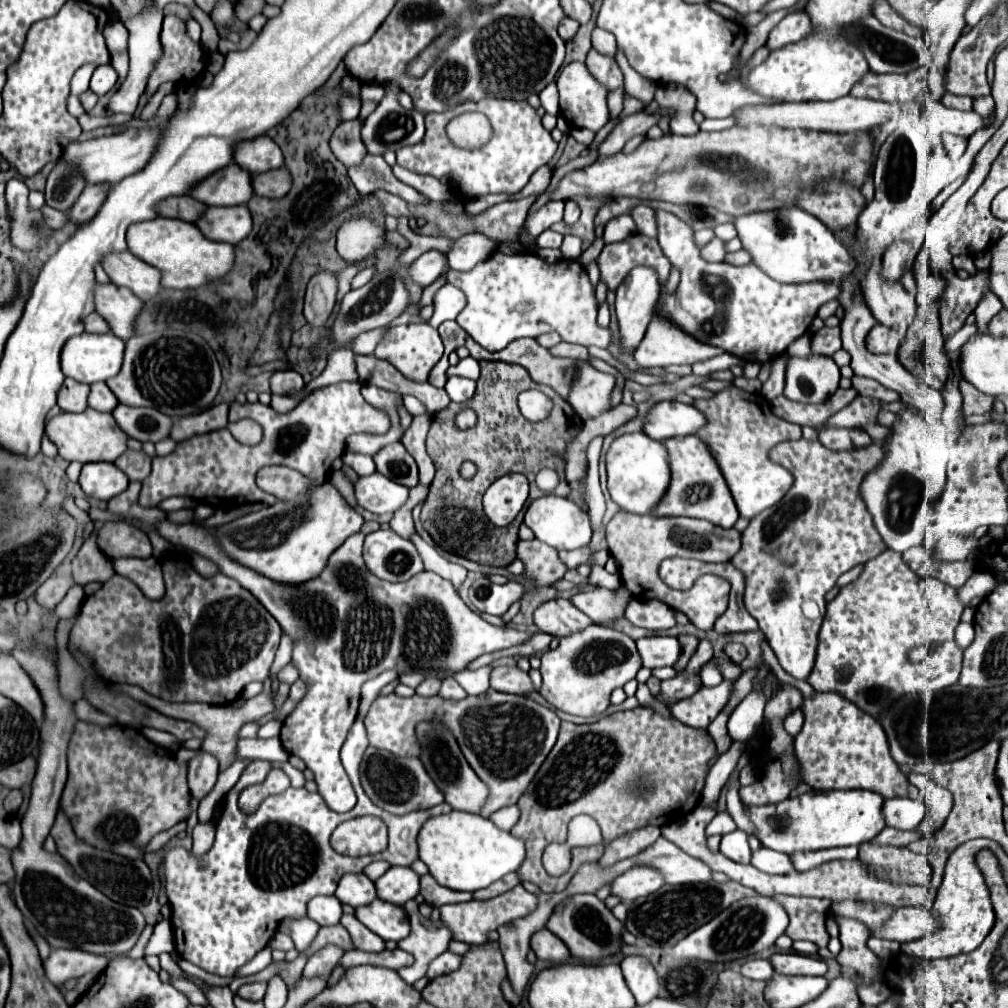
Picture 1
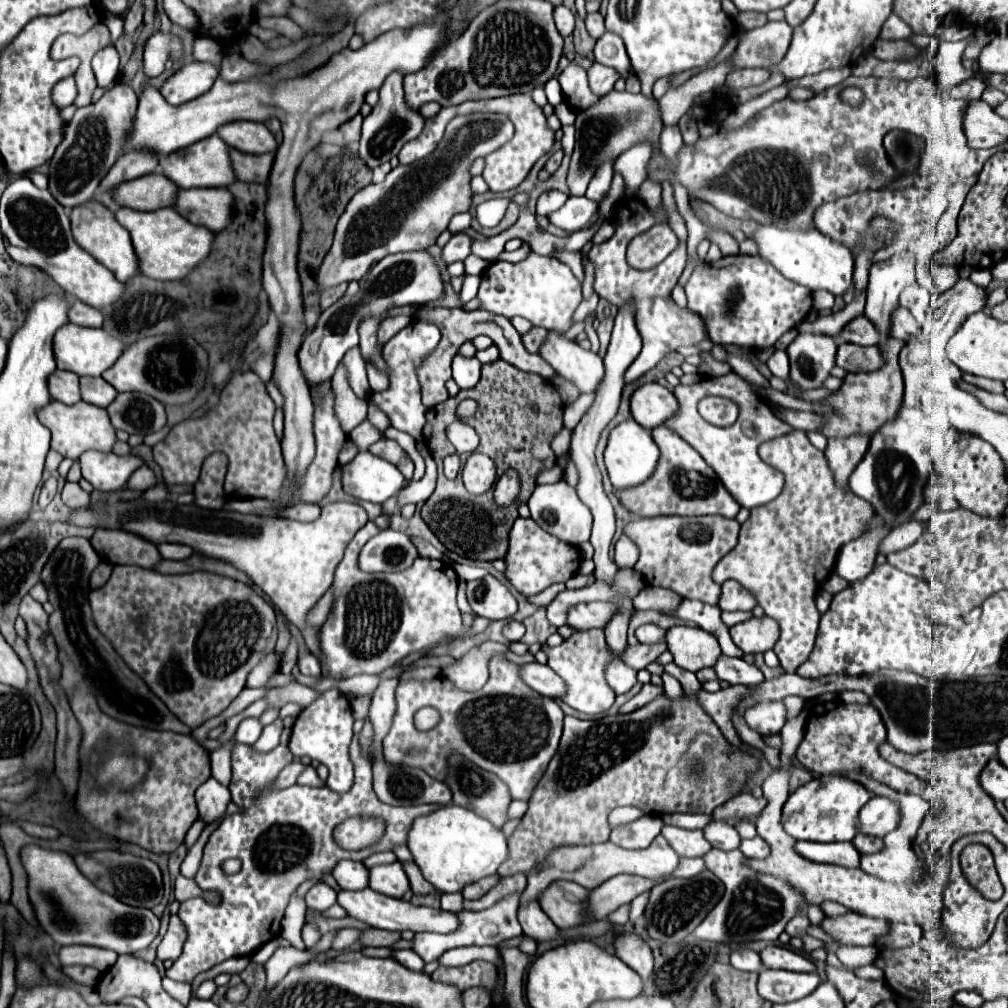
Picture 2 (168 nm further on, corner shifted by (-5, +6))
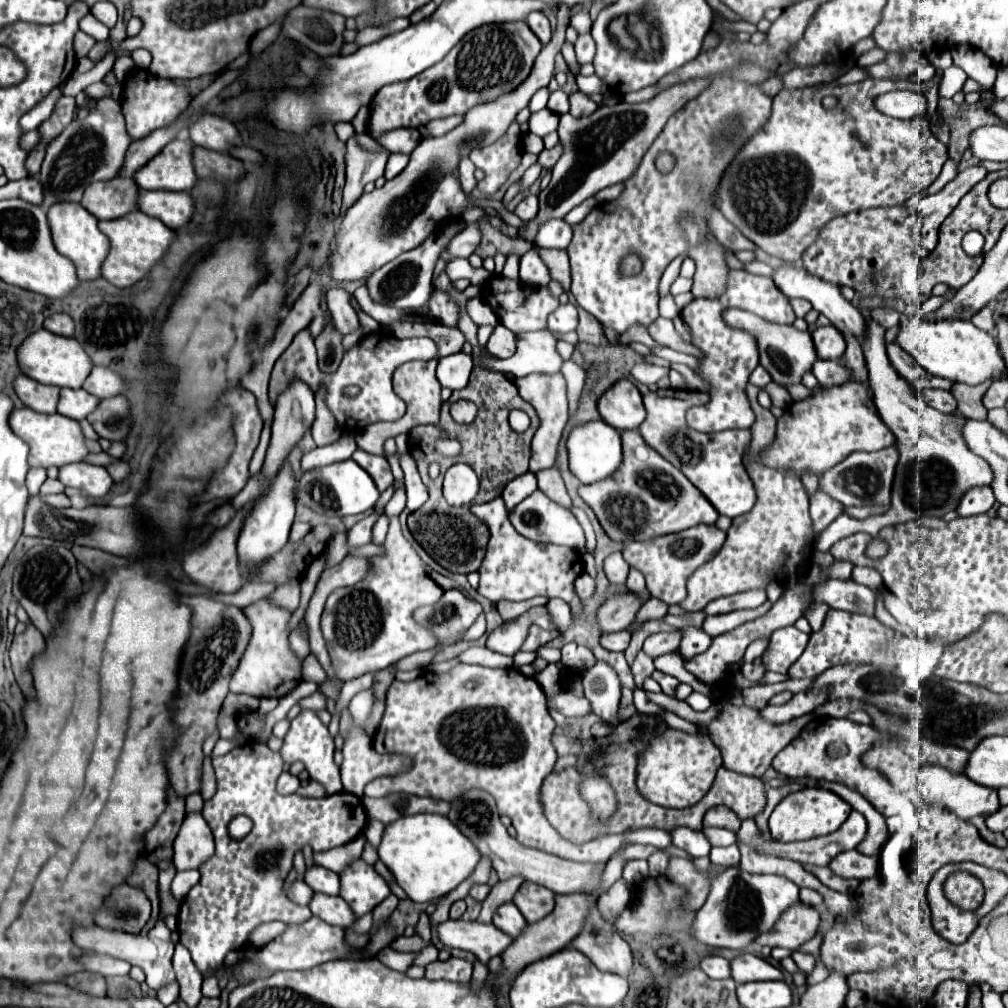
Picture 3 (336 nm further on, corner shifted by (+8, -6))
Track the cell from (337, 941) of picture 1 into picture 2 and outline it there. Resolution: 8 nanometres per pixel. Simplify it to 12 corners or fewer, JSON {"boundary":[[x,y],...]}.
{"boundary":[[377,928],[363,932],[365,946],[391,946],[401,940],[399,932]]}

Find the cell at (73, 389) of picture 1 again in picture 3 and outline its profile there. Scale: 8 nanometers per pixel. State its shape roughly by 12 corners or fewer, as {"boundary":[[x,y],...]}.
{"boundary":[[26,374],[14,380],[24,406],[54,414],[58,386],[44,386]]}

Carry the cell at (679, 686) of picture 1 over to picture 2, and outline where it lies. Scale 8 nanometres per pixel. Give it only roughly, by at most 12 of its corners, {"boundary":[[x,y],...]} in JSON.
{"boundary":[[721,656],[715,672],[733,684],[759,684],[763,672],[743,658]]}

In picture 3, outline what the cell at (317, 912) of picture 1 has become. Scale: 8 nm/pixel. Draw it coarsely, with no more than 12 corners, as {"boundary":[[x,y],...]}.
{"boundary":[[294,882],[288,898],[308,906],[314,892],[306,882]]}

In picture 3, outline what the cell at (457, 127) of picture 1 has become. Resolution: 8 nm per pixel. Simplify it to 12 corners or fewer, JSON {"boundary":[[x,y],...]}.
{"boundary":[[558,26],[516,92],[424,138],[400,176],[362,194],[332,238],[334,282],[366,280],[474,208],[454,170],[504,136],[554,76]]}

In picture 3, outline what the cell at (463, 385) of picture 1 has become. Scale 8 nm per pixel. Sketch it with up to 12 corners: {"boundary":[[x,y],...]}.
{"boundary":[[472,356],[442,358],[436,376],[444,388],[462,390],[472,372]]}

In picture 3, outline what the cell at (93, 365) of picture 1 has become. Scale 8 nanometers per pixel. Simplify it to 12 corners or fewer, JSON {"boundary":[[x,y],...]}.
{"boundary":[[44,328],[20,348],[20,370],[82,388],[92,358],[76,338]]}

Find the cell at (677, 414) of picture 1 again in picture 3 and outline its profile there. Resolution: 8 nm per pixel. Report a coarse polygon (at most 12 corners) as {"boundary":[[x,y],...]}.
{"boundary":[[630,380],[598,400],[602,420],[620,432],[646,418],[642,394]]}

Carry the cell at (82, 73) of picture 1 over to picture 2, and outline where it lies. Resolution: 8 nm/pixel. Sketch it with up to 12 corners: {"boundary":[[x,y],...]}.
{"boundary":[[103,8],[103,24],[115,42],[123,34],[123,20]]}

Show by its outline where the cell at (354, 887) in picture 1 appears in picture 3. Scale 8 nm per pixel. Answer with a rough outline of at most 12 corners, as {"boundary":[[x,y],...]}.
{"boundary":[[312,866],[304,882],[328,896],[340,894],[340,876]]}

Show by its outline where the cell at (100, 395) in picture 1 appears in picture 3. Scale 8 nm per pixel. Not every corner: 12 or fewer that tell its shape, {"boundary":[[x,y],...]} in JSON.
{"boundary":[[60,390],[58,412],[84,420],[100,402],[80,390]]}

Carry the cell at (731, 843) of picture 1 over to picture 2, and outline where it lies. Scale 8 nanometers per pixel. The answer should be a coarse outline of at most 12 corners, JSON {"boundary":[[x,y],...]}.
{"boundary":[[711,820],[703,836],[713,848],[735,850],[741,836],[733,826]]}

